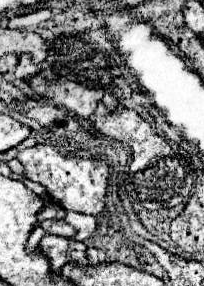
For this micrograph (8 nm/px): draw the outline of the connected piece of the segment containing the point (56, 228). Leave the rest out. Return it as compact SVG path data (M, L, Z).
M58 220L58 222L52 222L50 228L46 228L50 234L56 234L56 236L66 236L66 238L72 238L74 236L74 228L70 224L66 224L64 220Z

